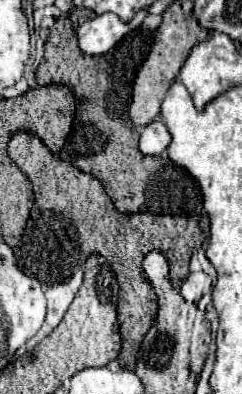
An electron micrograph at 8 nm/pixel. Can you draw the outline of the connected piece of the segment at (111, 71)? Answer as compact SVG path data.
M59 16L59 18L55 20L55 24L51 26L49 40L45 42L45 56L43 56L43 60L41 60L41 64L39 64L37 72L35 72L35 74L37 74L37 84L39 84L39 86L47 86L47 82L51 82L51 84L65 84L67 88L73 90L75 100L77 100L77 112L75 112L75 126L77 126L77 128L73 126L67 142L65 142L65 146L61 148L61 160L65 160L65 162L69 160L75 168L79 168L79 170L83 170L83 172L91 172L97 180L101 180L101 184L105 186L109 198L113 200L113 204L115 204L115 208L117 208L119 212L123 212L123 214L135 214L135 212L149 212L149 214L197 214L197 212L201 212L201 208L203 208L203 194L201 194L199 186L195 184L195 180L191 178L191 174L189 174L185 168L173 164L167 156L145 156L145 154L141 154L139 148L137 148L139 132L135 130L135 126L133 126L133 122L129 120L129 114L127 114L129 102L131 102L131 88L133 88L133 80L135 80L135 74L137 74L137 68L139 68L139 66L143 64L143 60L147 58L147 54L149 54L149 50L151 50L151 44L153 44L153 40L155 40L153 36L155 36L155 32L145 32L145 30L139 28L139 30L133 30L131 34L127 34L127 38L121 40L121 42L119 42L113 50L109 50L107 54L87 56L87 54L83 54L83 52L79 50L79 46L77 46L77 34L75 34L75 30L73 30L71 20L69 20L67 16Z

